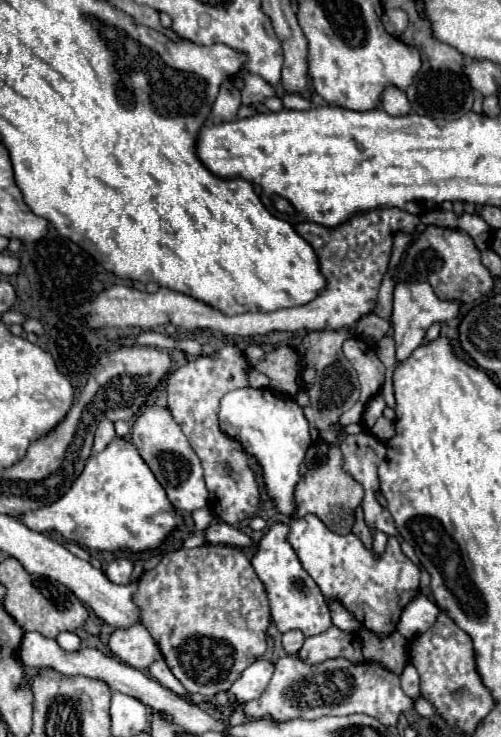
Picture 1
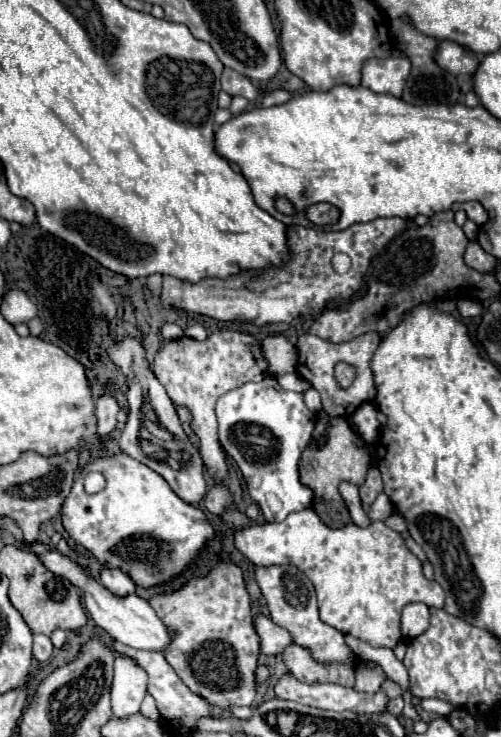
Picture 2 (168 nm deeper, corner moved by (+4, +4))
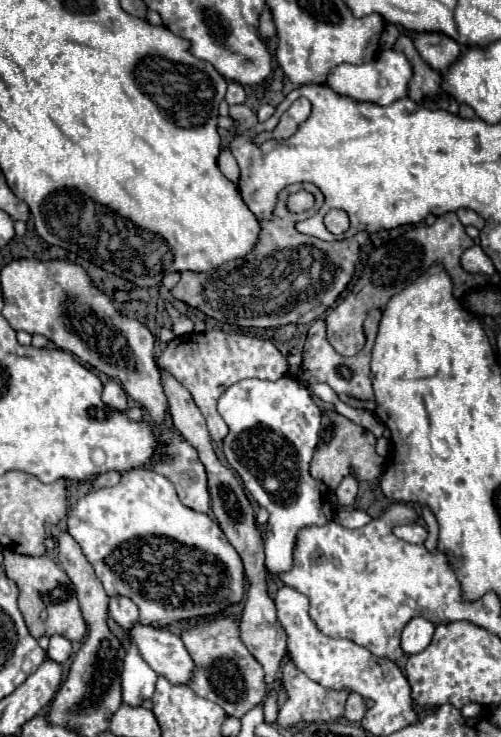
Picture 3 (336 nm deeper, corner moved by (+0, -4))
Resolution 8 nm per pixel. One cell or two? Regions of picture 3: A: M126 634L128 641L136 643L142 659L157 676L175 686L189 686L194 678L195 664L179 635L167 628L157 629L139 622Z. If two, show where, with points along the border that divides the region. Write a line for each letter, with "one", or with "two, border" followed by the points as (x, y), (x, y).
A: one

